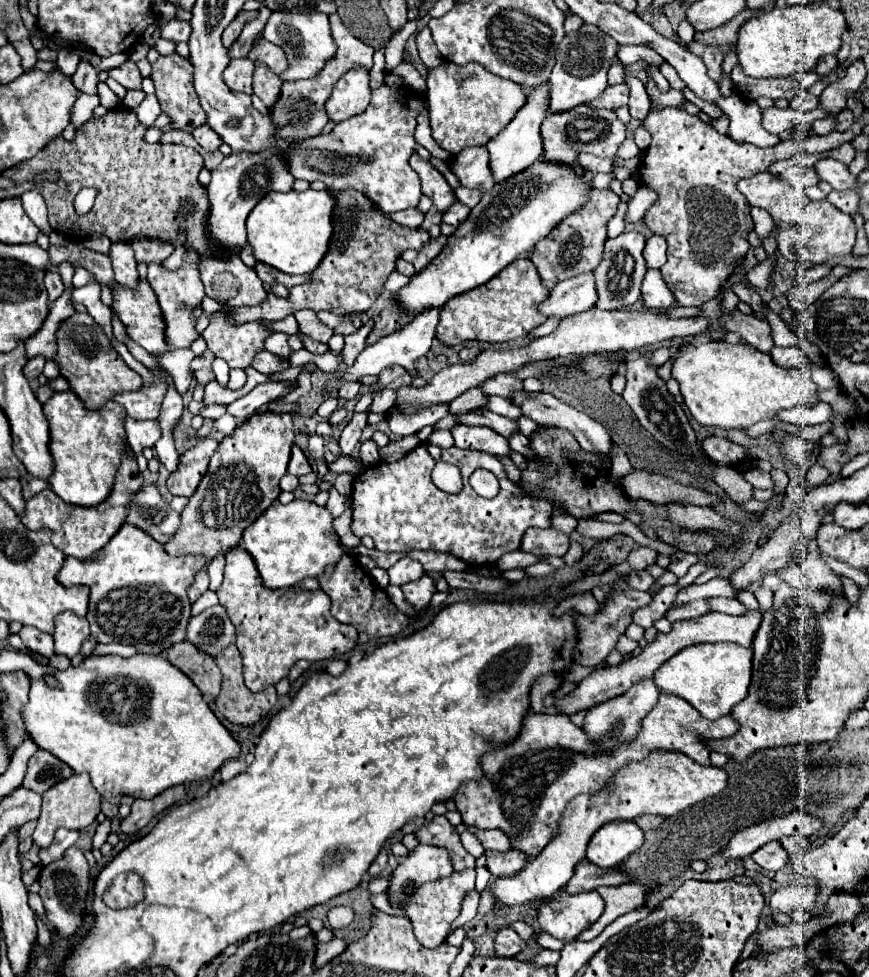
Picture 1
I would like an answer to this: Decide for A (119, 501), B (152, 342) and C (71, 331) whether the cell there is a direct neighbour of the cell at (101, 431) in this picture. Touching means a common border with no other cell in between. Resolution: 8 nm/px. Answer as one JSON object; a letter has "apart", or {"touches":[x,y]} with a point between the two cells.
{"A":{"touches":[108,493]},"B":"apart","C":{"touches":[83,402]}}

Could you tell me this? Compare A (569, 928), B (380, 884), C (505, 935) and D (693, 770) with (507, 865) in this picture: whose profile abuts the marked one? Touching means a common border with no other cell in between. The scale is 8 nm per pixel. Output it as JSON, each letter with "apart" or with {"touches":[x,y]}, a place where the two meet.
{"A":"apart","B":"apart","C":"apart","D":{"touches":[511,875]}}

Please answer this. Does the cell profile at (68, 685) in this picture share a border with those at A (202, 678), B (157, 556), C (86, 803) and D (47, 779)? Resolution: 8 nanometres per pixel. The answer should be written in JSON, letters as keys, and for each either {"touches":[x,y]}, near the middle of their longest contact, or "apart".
{"A":{"touches":[185,675]},"B":{"touches":[152,653]},"C":{"touches":[91,782]},"D":{"touches":[57,758]}}

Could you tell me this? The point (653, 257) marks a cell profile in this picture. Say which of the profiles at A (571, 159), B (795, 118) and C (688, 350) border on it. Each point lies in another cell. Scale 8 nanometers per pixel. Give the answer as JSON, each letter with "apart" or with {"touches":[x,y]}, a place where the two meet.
{"A":"apart","B":"apart","C":"apart"}

